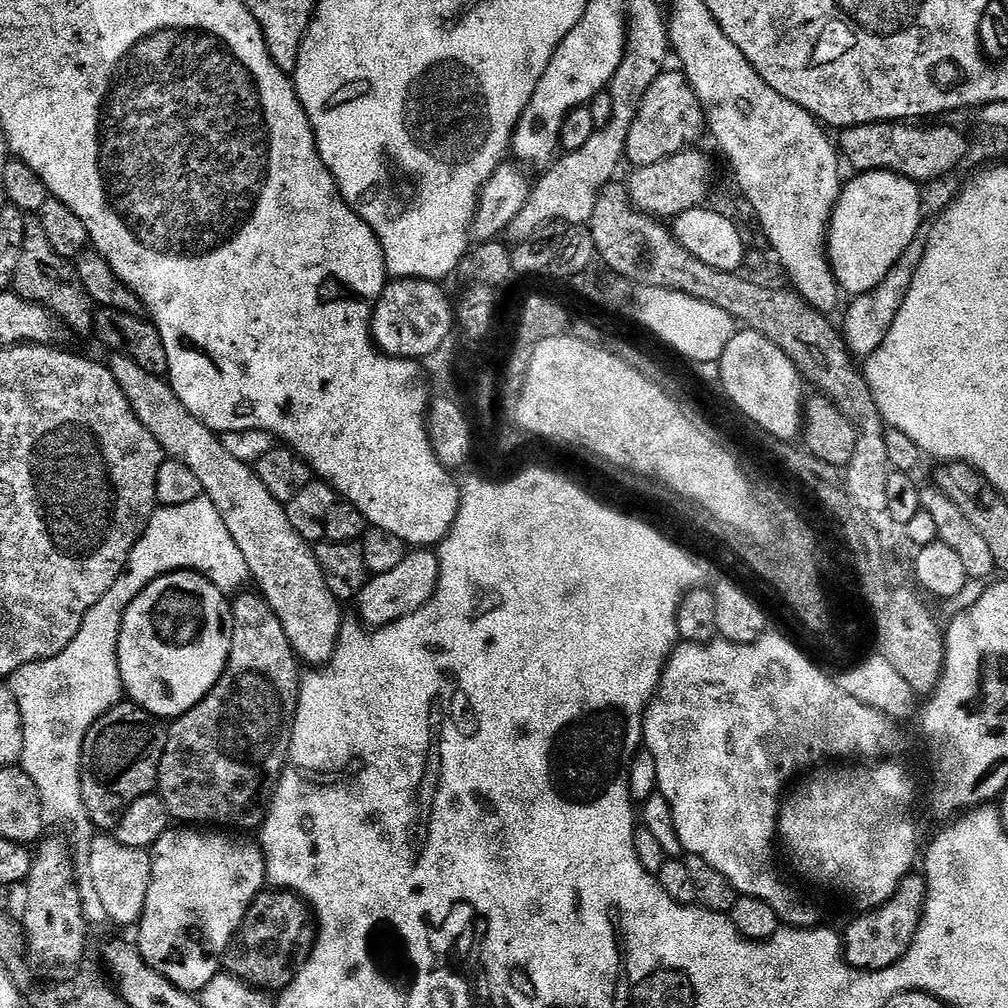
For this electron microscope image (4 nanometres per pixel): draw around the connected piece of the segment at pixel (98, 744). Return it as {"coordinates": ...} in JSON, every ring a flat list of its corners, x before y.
{"coordinates":[[131,702,115,704,86,734,82,742,80,781,88,823,96,830,114,830,122,814,138,798,157,791,158,766,162,762,166,728,157,717]]}

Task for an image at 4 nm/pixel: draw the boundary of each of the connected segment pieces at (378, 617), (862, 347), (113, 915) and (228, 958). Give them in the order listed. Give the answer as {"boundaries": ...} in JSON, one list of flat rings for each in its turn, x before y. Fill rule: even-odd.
{"boundaries":[[[420,546,410,550,406,558,394,570,386,574,378,574,369,579,368,585,360,591,358,605,360,604,359,619,369,629,381,628,387,624,398,622,410,614,414,614,434,594,440,577,440,557,435,551]],[[917,238,914,242,910,242,906,254,902,254,902,258,898,258,898,262,890,270,890,274,886,274,886,278,882,278,882,282,878,282,878,286,874,286,874,290,864,292,861,296,851,297,847,301,849,304,848,309,844,312,842,333,853,357,867,358,874,354,874,350,878,350,878,346,882,346,890,326,894,326,894,318,898,318,898,310,902,310,902,302,910,290,910,282,914,278,916,267,922,260,923,253,923,239]],[[108,834,100,836,87,845,88,876,96,891,96,900,104,912,116,924,139,925,140,915,146,906,146,894,152,881,152,857,145,849,122,846]],[[265,890,254,898,242,926,234,934,224,955,223,967,242,982,265,990,282,990,296,977,296,971,308,961,314,943,314,913,302,897,287,890]]]}

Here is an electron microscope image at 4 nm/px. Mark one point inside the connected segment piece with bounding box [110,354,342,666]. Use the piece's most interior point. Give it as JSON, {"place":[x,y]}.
{"place":[285,566]}

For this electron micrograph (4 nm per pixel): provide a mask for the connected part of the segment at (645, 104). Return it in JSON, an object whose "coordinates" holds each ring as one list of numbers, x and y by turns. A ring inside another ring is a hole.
{"coordinates":[[666,70,655,80,652,87,646,90,646,95,642,98,638,116,630,128,625,157,636,168,656,164,697,145,702,134,705,135,706,127,704,109,693,94,684,74,678,70]]}

